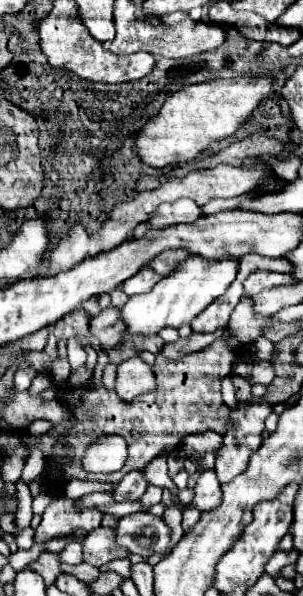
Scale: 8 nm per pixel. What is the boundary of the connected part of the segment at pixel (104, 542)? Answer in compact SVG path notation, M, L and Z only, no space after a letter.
M98 527L84 539L84 563L100 569L112 559L128 557L126 549L120 549L114 541L114 531L110 527Z

